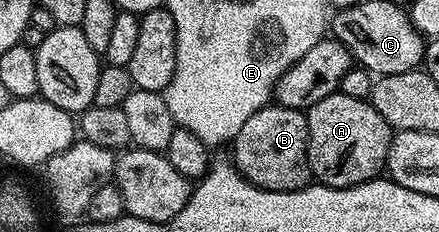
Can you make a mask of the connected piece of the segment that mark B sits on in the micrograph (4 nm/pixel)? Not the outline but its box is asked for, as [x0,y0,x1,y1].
[231,104,310,192]

